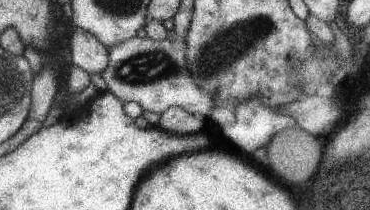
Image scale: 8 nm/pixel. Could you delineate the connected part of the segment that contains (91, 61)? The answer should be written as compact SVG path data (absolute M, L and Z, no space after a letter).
M77 28L71 35L71 61L73 66L87 71L89 74L103 74L109 62L109 51L97 37Z

